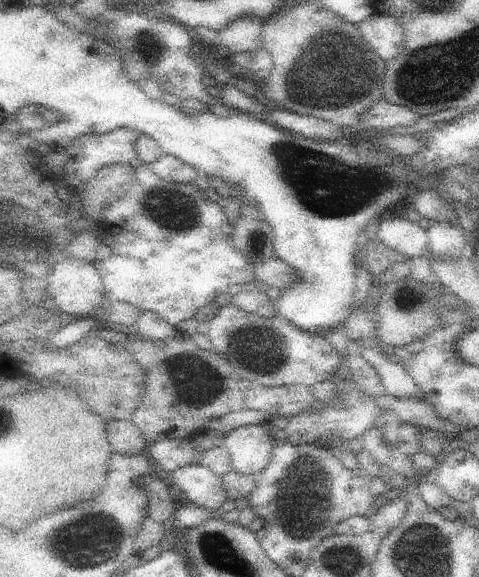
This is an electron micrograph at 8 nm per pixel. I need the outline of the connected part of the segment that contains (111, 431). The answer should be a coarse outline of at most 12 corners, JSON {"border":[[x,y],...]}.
{"border":[[132,421],[107,423],[113,454],[143,453],[147,441]]}

